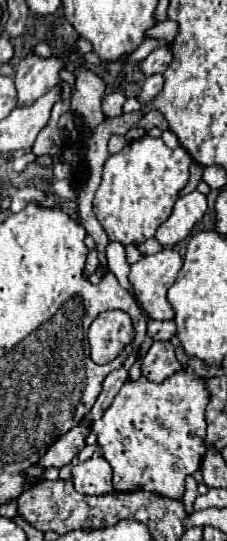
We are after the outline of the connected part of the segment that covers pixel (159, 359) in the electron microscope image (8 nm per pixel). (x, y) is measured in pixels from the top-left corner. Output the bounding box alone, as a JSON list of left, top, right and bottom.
[141,342,183,382]

